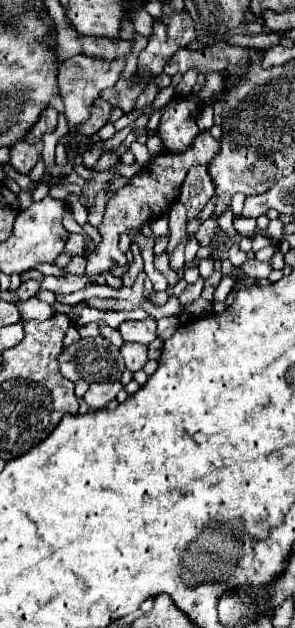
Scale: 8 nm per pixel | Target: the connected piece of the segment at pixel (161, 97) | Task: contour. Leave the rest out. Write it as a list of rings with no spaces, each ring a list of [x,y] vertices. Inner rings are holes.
[[[175,75],[172,77],[172,83],[169,87],[164,89],[159,89],[155,99],[153,101],[153,112],[160,110],[162,107],[167,105],[171,99],[175,96],[175,88],[182,79],[182,75]]]

